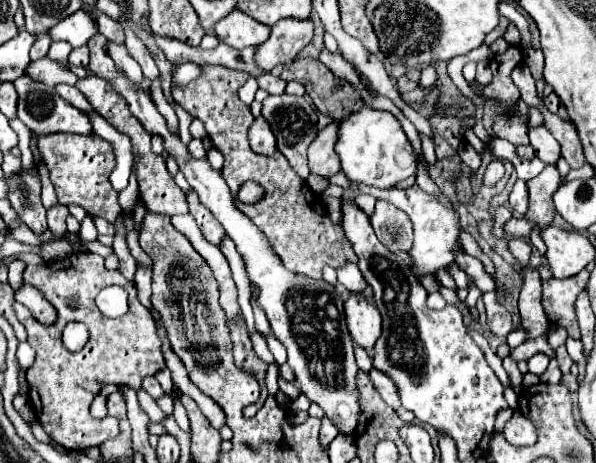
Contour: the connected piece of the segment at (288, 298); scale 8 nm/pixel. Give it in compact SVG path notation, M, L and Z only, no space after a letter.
M98 34L89 41L90 60L88 67L94 75L100 79L108 81L116 93L120 93L126 103L132 107L132 113L138 117L138 121L144 125L144 129L150 135L160 135L164 141L164 151L166 155L174 157L176 163L180 165L180 171L184 173L186 181L192 185L192 189L198 193L200 201L206 205L206 209L212 211L216 221L224 227L226 235L234 241L236 251L244 259L246 273L250 281L258 287L258 303L264 309L270 327L276 335L276 339L286 347L288 351L288 365L292 367L296 381L300 383L302 393L318 403L326 417L342 431L342 433L352 433L358 423L358 395L356 395L356 385L354 377L358 371L356 359L354 359L354 343L346 327L346 317L344 317L344 307L342 307L342 297L340 291L322 281L322 279L310 279L306 275L292 273L290 269L284 269L284 263L280 257L276 257L274 249L268 245L264 233L240 209L236 209L234 197L222 177L220 171L212 169L208 159L194 159L188 151L188 147L180 141L176 133L170 133L166 119L160 115L156 109L156 103L152 97L140 89L138 83L130 81L112 61L108 55L108 41L104 35Z

